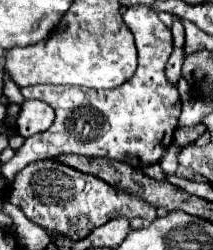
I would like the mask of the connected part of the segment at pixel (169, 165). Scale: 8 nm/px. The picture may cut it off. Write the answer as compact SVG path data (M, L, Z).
M171 144L167 150L165 150L165 154L163 154L163 158L161 158L161 168L167 172L167 174L173 174L175 170L177 170L177 166L179 166L179 162L177 162L177 156L179 156L179 150L183 150L183 146L179 146L179 144Z

